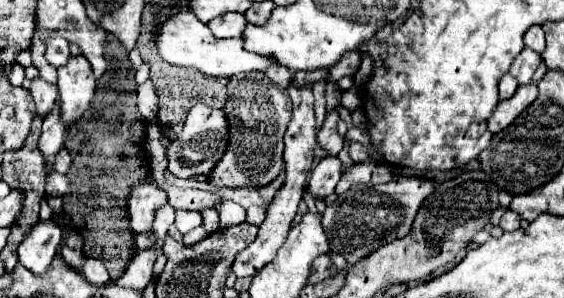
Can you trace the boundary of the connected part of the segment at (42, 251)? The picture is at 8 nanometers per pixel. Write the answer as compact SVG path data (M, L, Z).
M38 222L34 226L34 232L30 232L30 236L18 246L20 264L36 276L44 274L58 254L60 240L62 230L56 222Z

